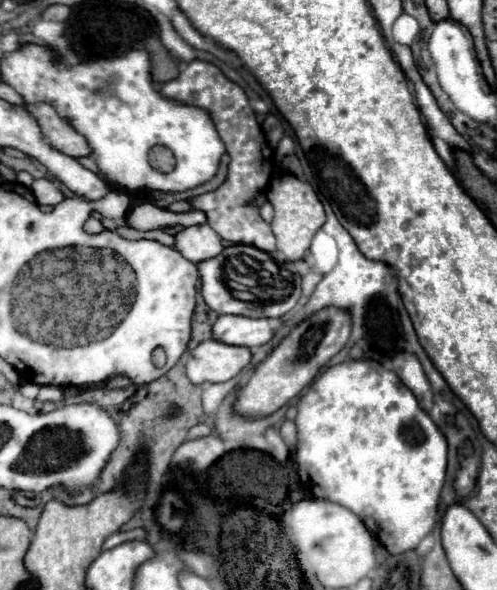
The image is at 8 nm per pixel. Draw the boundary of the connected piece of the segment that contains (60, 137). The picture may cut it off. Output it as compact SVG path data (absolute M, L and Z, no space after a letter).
M25 104L23 108L39 122L43 136L55 150L59 150L61 154L71 156L71 158L89 156L89 146L87 146L85 138L81 134L77 134L65 120L61 120L49 104L39 104L39 106Z

